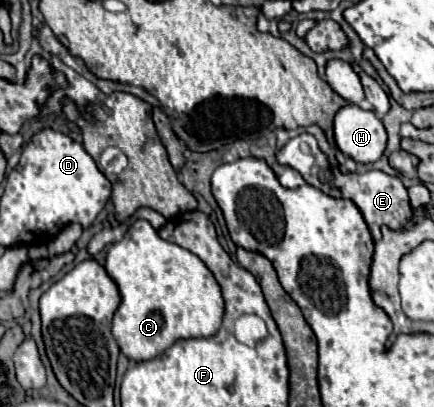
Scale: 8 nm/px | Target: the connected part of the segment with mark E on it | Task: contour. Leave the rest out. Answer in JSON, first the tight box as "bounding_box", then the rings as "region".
{"bounding_box":[351,171,415,241],"region":[[[367,171],[367,185],[365,181],[351,181],[351,199],[355,201],[355,205],[361,209],[367,225],[369,225],[369,231],[373,235],[375,241],[381,239],[381,225],[389,225],[393,229],[399,229],[403,227],[415,213],[415,209],[411,207],[409,203],[409,195],[407,195],[407,189],[405,185],[401,183],[399,177],[391,177],[383,171]]]}

